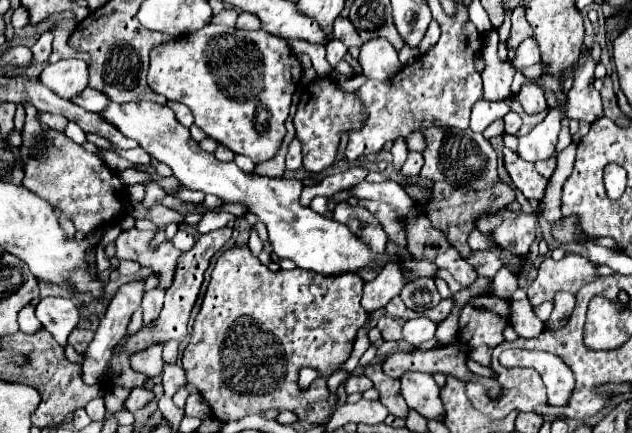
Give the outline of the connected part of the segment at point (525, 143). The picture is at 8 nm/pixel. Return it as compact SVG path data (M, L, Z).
M543 76L541 80L543 80L545 90L553 90L561 108L551 108L547 118L541 124L537 124L527 136L519 138L519 156L527 162L547 160L555 154L557 134L559 134L559 128L561 128L561 116L565 116L565 112L567 112L565 94L561 94L563 80L549 80L547 76Z

